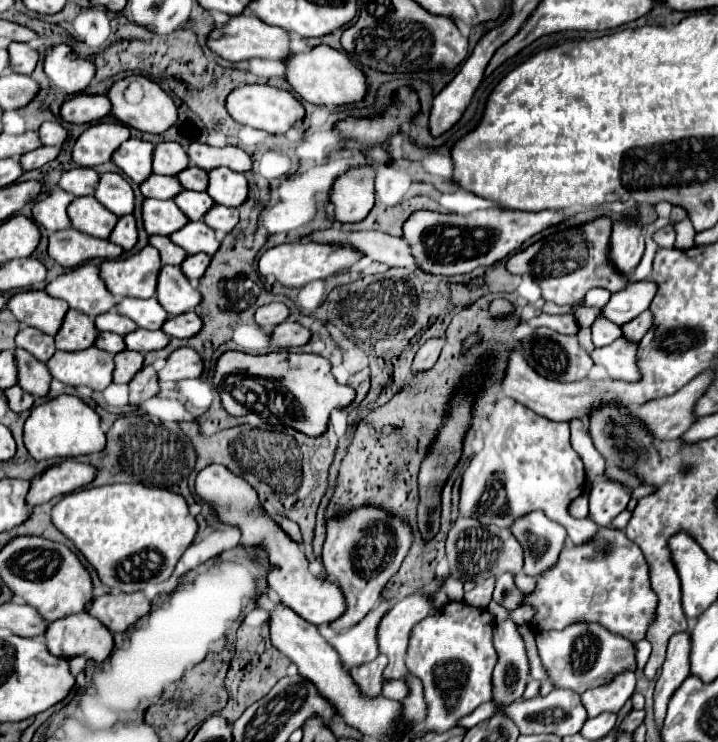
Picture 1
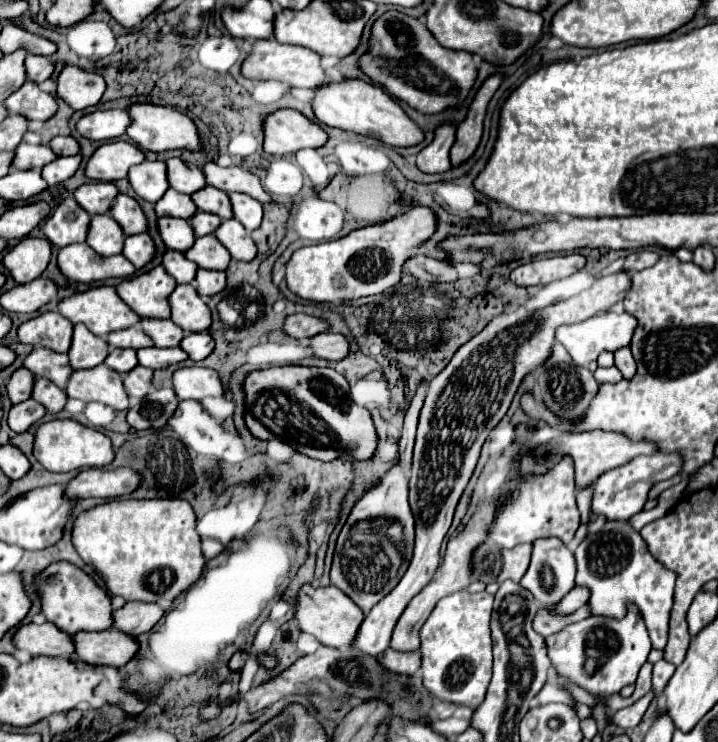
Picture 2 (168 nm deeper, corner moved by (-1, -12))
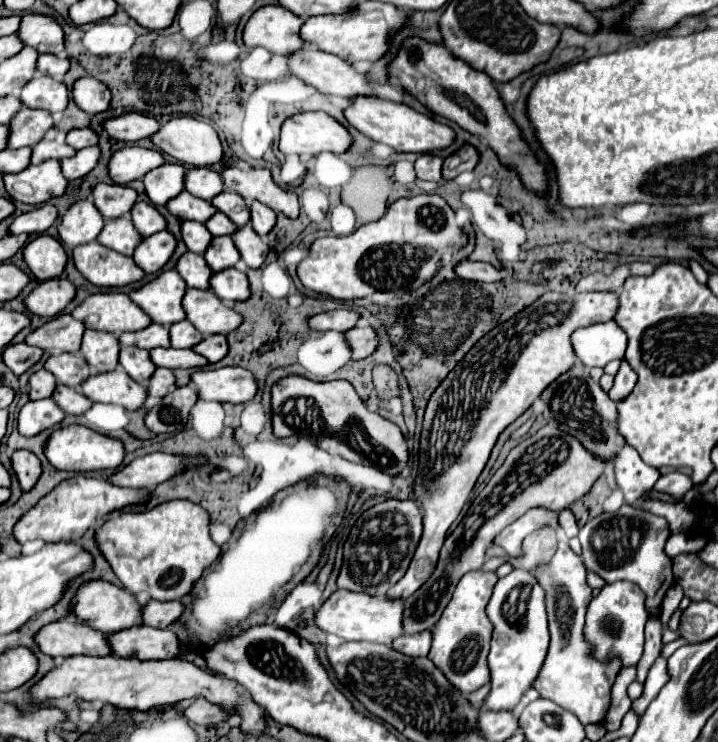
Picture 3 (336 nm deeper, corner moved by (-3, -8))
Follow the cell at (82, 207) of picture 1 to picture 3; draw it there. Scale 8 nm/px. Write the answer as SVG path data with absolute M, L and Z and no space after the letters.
M124 214L120 218L114 218L110 222L104 224L100 236L98 236L98 242L110 250L116 250L124 256L132 256L136 244L140 242L140 234L136 232L132 220L130 220L130 214Z

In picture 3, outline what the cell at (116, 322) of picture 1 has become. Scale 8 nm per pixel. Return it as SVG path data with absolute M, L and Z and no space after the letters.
M150 324L144 330L138 332L124 332L120 334L120 346L138 346L144 350L152 350L152 348L168 348L170 346L170 338L168 338L168 326L160 326L160 324Z

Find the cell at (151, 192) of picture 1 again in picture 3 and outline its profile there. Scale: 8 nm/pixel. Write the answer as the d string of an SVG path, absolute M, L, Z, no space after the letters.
M180 192L178 196L174 196L172 200L168 200L166 204L168 212L180 220L196 220L196 222L204 222L208 220L216 210L210 206L210 202L200 200L196 196L192 196L190 192Z

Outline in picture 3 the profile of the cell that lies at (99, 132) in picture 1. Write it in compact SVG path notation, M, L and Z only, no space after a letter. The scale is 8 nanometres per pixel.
M122 146L108 160L108 176L116 184L126 184L130 180L142 178L148 170L164 164L164 158L154 148L142 146Z

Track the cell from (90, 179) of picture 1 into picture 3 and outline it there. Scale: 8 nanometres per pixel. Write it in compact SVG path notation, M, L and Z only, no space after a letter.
M96 184L92 190L92 202L106 222L130 212L136 200L136 190L122 184Z

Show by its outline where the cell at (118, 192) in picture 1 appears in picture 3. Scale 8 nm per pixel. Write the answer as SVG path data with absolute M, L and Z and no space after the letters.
M136 202L130 210L134 228L140 232L140 236L150 236L156 234L160 230L166 228L166 220L162 218L162 214L148 202Z

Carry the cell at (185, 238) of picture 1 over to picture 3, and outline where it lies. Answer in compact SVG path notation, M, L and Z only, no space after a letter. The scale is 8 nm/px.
M230 236L212 238L210 246L204 252L204 260L212 268L212 272L232 268L238 262L238 258L240 258L240 254L238 254Z

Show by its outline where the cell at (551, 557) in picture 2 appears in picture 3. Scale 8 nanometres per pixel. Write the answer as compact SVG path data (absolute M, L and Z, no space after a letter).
M560 542L556 554L548 562L532 568L530 574L546 592L546 612L552 636L544 668L540 670L534 688L540 692L542 698L548 698L558 706L574 712L582 724L596 724L608 710L610 688L620 672L620 662L612 660L608 664L602 664L592 660L590 646L584 642L584 612L588 602L592 600L592 590L586 584L586 568L582 564L582 558L574 554L566 542Z

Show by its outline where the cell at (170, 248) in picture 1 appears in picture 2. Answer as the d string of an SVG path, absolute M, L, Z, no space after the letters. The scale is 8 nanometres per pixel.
M168 250L162 258L162 266L178 284L190 284L198 270L198 264L194 264L192 260L186 260L186 256L178 250Z

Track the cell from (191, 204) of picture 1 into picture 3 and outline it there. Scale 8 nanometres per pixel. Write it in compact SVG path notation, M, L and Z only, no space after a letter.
M216 212L208 222L204 222L204 226L208 228L208 232L212 236L224 236L224 234L232 234L238 226L232 224L232 220L228 220L228 216Z

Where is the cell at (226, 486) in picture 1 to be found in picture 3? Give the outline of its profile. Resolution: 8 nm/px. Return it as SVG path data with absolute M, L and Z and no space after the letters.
M336 590L314 614L314 622L322 632L336 634L342 640L366 640L376 644L392 644L402 634L402 600L366 596L362 592Z

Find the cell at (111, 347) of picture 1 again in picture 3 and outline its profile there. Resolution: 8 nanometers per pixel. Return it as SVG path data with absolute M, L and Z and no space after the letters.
M128 346L120 350L120 366L128 372L130 378L134 378L140 384L146 384L148 376L152 376L152 372L156 370L148 352L136 346Z

